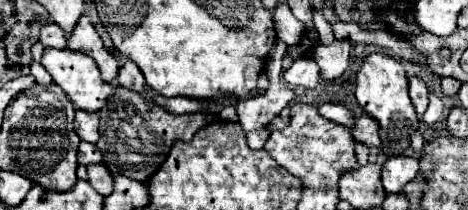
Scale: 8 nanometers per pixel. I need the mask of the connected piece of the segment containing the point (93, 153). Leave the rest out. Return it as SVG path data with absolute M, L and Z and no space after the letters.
M81 141L79 145L79 163L83 165L91 165L91 163L99 163L103 159L103 153L97 149L97 145L93 143L87 143L87 141Z

